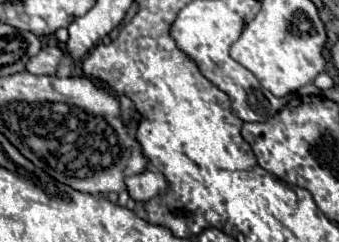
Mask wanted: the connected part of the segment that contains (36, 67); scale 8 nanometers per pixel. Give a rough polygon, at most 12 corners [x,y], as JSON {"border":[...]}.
{"border":[[43,47],[27,65],[33,75],[57,75],[63,51]]}

